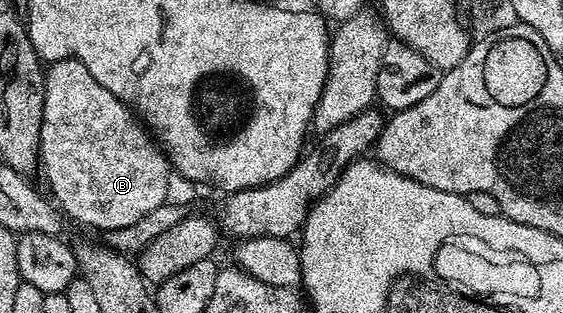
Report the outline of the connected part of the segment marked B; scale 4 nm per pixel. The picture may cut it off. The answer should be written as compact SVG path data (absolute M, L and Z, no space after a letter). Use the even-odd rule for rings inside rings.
M56 58L56 63L45 71L45 109L39 138L39 167L51 186L50 194L54 202L68 220L76 219L87 227L99 227L100 232L121 229L121 225L130 225L132 221L145 217L145 213L153 213L157 205L166 203L165 189L169 186L173 168L150 130L126 103L113 97L105 85L97 82L80 59L63 58L67 59Z

